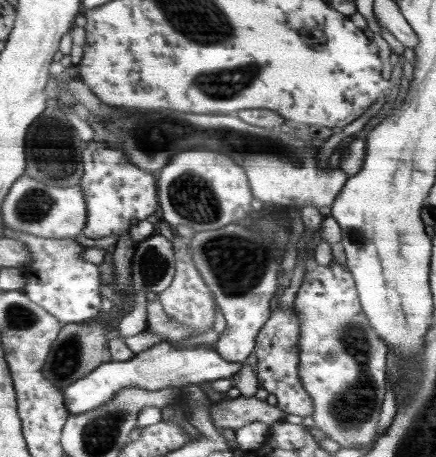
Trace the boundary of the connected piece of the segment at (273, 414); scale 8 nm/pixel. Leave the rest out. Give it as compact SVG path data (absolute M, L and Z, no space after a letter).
M240 395L230 402L216 403L210 409L209 419L219 431L231 434L256 420L268 425L284 420L287 413L266 401L255 399L254 396Z

